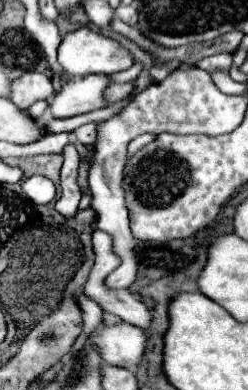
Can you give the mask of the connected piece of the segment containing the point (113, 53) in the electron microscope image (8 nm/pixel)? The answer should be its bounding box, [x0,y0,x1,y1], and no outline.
[59,28,133,76]

